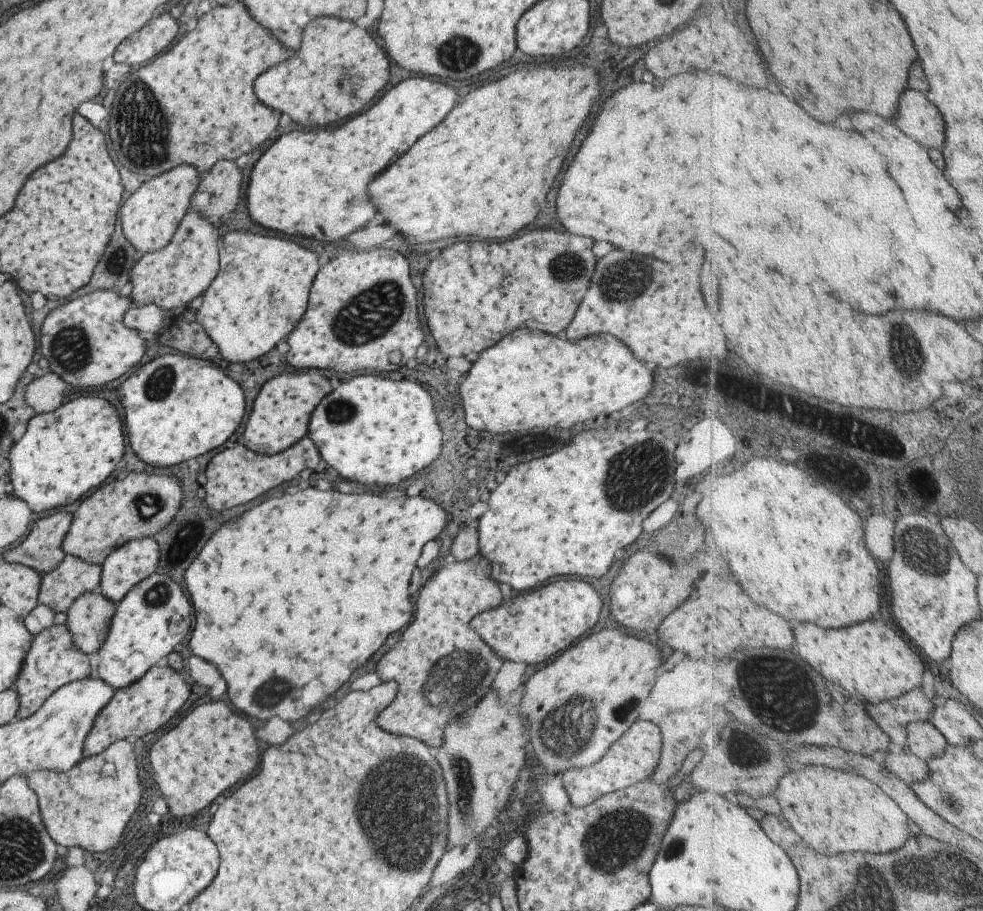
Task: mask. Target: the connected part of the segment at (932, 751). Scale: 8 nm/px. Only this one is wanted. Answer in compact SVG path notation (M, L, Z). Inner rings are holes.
M911 723L908 726L909 750L923 760L943 756L948 740L932 723Z

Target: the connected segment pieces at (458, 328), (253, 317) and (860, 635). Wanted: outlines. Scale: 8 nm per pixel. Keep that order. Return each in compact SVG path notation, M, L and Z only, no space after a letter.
M533 230L505 242L459 242L441 250L437 260L433 260L437 266L421 274L423 318L439 352L443 352L447 358L463 356L473 360L469 354L483 352L515 328L537 328L549 334L559 334L565 330L589 286L589 276L595 262L591 244L591 238L569 236L567 232Z
M251 232L227 234L223 250L219 250L217 276L196 302L195 323L217 346L223 360L235 364L255 360L297 326L305 312L309 286L317 268L315 254L289 240Z
M883 620L863 622L843 630L825 630L817 624L801 624L797 630L797 650L829 682L843 686L853 698L864 703L880 703L902 697L921 687L925 664L917 650Z

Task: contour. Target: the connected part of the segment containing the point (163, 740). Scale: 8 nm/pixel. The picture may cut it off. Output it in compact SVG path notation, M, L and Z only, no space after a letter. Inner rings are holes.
M207 702L193 708L175 728L161 734L151 744L147 760L168 814L191 818L221 792L247 778L253 772L251 768L257 766L259 752L247 720L233 714L223 702Z

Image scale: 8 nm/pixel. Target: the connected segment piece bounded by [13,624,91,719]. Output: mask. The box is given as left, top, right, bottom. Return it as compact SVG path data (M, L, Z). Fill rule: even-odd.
M55 625L41 630L35 634L30 641L29 650L24 657L23 664L19 670L13 689L19 700L19 708L15 719L28 718L39 710L55 690L69 682L88 678L91 672L89 656L75 648L71 641L68 628L64 625Z

